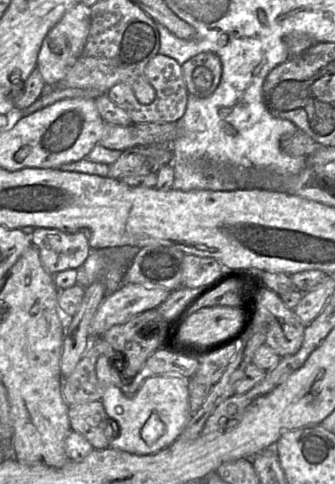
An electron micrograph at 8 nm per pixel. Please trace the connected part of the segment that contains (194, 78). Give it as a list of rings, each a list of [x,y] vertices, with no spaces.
[[[202,52],[181,65],[189,95],[209,97],[220,83],[222,63],[218,55]]]

